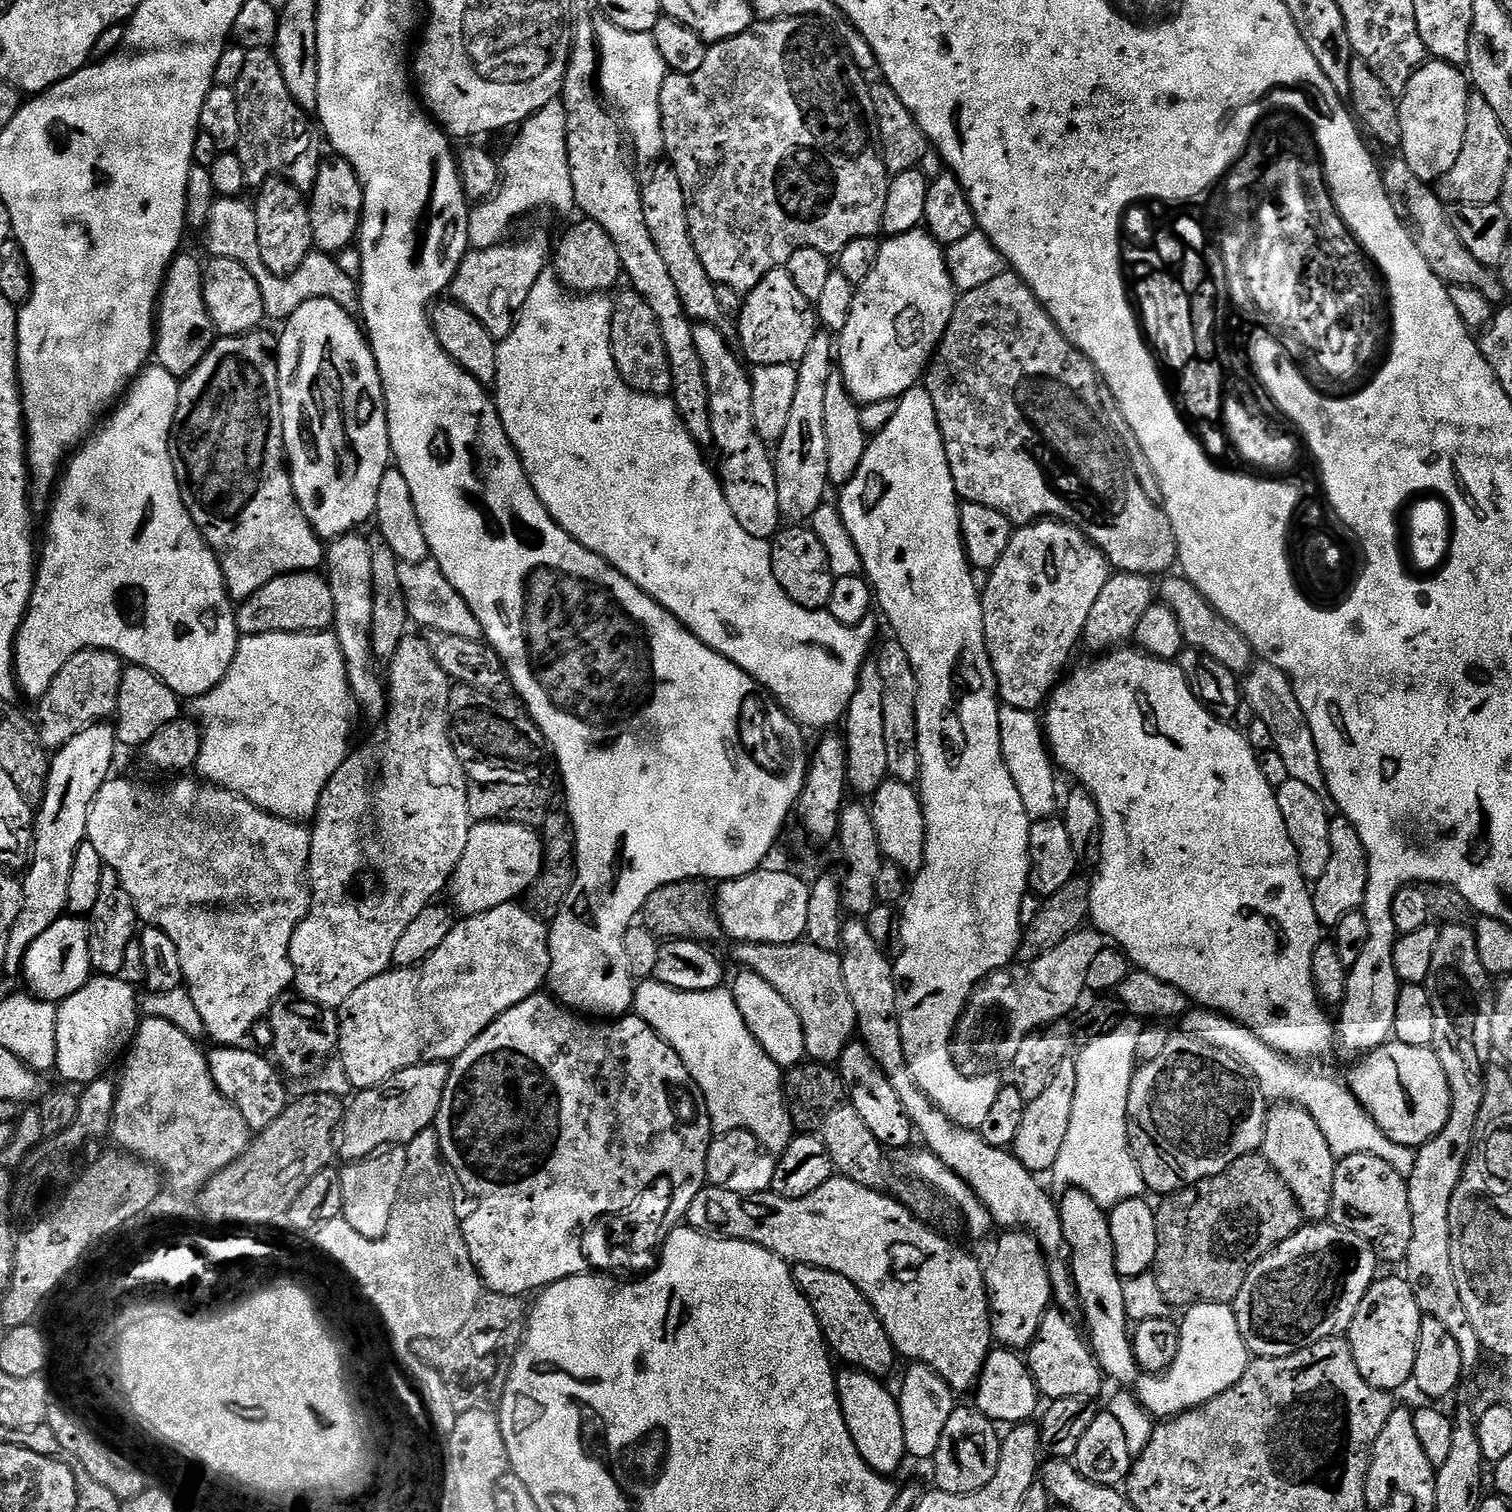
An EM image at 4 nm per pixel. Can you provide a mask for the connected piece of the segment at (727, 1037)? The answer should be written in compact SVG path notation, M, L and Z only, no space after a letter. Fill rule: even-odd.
M656 979L643 981L638 988L638 1015L682 1058L698 1092L700 1088L713 1129L717 1133L746 1130L767 1152L784 1152L794 1135L784 1095L786 1076L750 1034L731 991L721 986L713 992L669 991L668 1000L664 995L666 989Z

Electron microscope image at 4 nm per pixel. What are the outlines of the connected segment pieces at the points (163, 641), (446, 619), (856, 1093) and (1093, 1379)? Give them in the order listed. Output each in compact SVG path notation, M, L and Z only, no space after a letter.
M159 366L145 367L144 371L132 381L131 388L124 393L122 399L119 401L118 407L103 421L102 427L81 447L79 450L71 453L70 459L67 461L66 467L63 469L62 475L58 480L58 487L54 492L54 499L52 504L52 517L48 520L48 537L44 540L44 548L42 544L42 551L38 556L38 567L36 570L36 585L32 588L32 601L28 604L28 612L24 616L24 620L20 623L20 629L16 635L16 659L14 661L16 666L16 683L19 691L24 692L32 699L32 702L39 702L46 694L46 690L50 690L50 682L54 682L54 678L58 674L58 670L62 670L62 666L66 666L66 662L74 654L78 654L87 648L105 648L106 651L112 652L114 655L120 657L121 660L127 662L129 665L137 668L145 668L150 670L158 678L162 678L162 682L166 682L166 686L170 686L170 690L174 690L177 696L181 698L195 698L198 696L205 696L210 690L214 690L214 686L218 686L218 682L222 682L222 678L226 678L226 670L230 670L230 666L234 662L234 654L236 653L236 645L238 643L238 633L236 630L236 608L231 596L228 595L228 588L224 585L224 575L220 569L218 558L212 552L211 546L204 541L204 536L198 530L198 526L190 518L190 514L186 510L186 506L182 502L182 494L178 486L178 478L174 474L174 462L170 458L170 446L168 445L168 437L172 434L172 423L174 422L174 414L178 410L178 394L180 393L180 380L174 375L170 374L166 369Z
M429 558L417 564L401 564L400 578L402 594L406 594L408 618L413 625L421 624L428 632L454 634L454 638L480 640L483 637L484 631L478 618L474 618L474 610L470 610L462 594L458 594L458 590L446 582L446 574L442 574L436 560Z
M853 1042L848 1045L847 1050L841 1054L838 1061L838 1075L845 1088L848 1089L848 1097L852 1100L854 1110L858 1110L858 1115L862 1122L866 1122L866 1127L870 1134L885 1150L904 1150L909 1147L908 1144L914 1140L914 1129L912 1120L906 1114L906 1106L898 1099L894 1086L890 1086L890 1078L882 1074L882 1066L874 1062L870 1050L866 1050L863 1042Z
M1049 1310L1040 1319L1036 1341L1027 1349L1026 1361L1032 1372L1033 1381L1041 1397L1049 1400L1062 1398L1099 1397L1099 1392L1106 1385L1106 1377L1100 1370L1096 1355L1082 1335L1081 1329L1071 1320L1069 1313L1064 1310Z

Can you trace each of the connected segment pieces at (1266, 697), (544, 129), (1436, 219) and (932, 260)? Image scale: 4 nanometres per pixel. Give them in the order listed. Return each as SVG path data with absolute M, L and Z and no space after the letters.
M1253 663L1242 680L1242 699L1252 707L1255 719L1270 726L1272 748L1282 754L1282 763L1286 765L1288 779L1310 786L1310 790L1314 790L1314 794L1318 794L1324 804L1331 805L1332 795L1328 793L1326 778L1318 758L1318 746L1314 746L1314 734L1310 734L1306 714L1302 714L1302 706L1298 706L1298 698L1294 694L1294 686L1288 675L1273 664Z
M560 98L546 102L542 110L535 112L519 127L516 140L500 158L500 188L495 195L477 203L469 211L467 232L469 247L473 251L490 249L503 243L512 222L532 210L550 208L566 214L575 209L576 199L566 146L567 133L566 106Z
M1402 158L1383 165L1382 175L1390 206L1394 206L1394 214L1398 214L1400 221L1406 225L1410 238L1414 238L1414 246L1418 246L1422 258L1426 258L1426 266L1434 270L1437 278L1449 286L1470 286L1478 290L1478 294L1486 294L1493 306L1503 305L1506 293L1500 284L1499 275L1482 262L1478 262L1478 258L1474 258L1474 254L1470 254L1470 250L1462 246L1462 238L1458 238L1454 226L1450 226L1448 209L1435 187L1429 181L1418 178L1418 174L1414 174L1414 170L1410 170L1410 166Z
M915 230L881 243L878 263L874 265L870 278L858 285L850 318L838 333L838 370L846 382L846 390L857 404L863 406L895 400L921 383L928 361L940 345L942 334L956 309L957 299L945 249L929 232Z

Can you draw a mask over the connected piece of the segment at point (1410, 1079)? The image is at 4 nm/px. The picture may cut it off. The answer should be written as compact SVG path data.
M1399 1042L1383 1044L1381 1048L1369 1051L1363 1057L1361 1064L1352 1068L1352 1073L1346 1079L1347 1087L1351 1089L1358 1102L1378 1122L1378 1126L1394 1142L1407 1148L1419 1148L1430 1142L1446 1126L1446 1118L1450 1118L1450 1082L1446 1082L1446 1070L1442 1070L1442 1062L1438 1062L1438 1054L1431 1047L1406 1046Z

